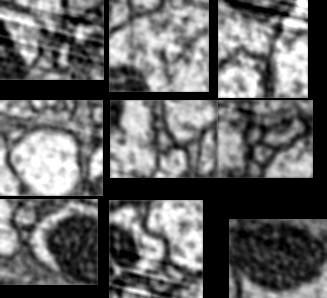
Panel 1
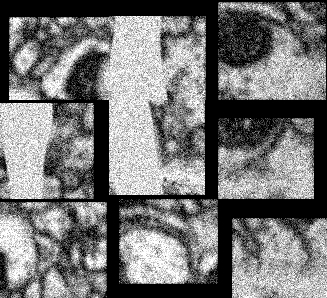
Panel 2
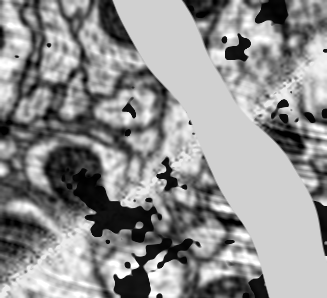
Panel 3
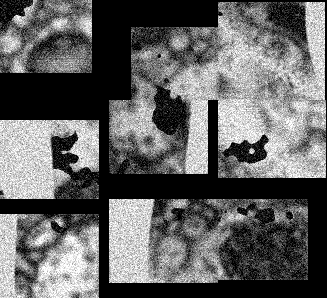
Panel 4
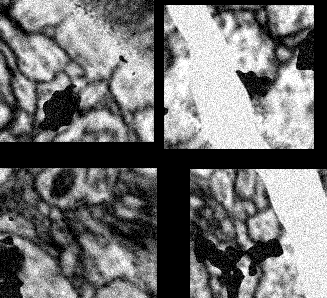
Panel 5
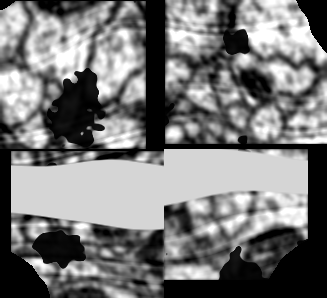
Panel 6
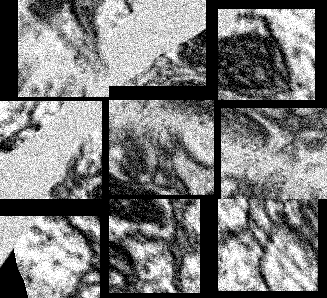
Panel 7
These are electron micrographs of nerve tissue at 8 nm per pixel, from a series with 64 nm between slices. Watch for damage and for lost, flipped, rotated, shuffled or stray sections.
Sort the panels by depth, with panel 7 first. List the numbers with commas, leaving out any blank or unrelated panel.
7, 4, 1, 3, 2, 6, 5

